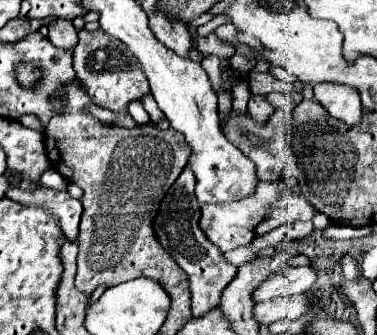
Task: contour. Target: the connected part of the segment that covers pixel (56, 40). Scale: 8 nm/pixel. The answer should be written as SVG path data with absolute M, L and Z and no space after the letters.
M69 20L51 22L47 38L57 48L75 48L77 46L77 30L75 30L73 22L69 22Z

